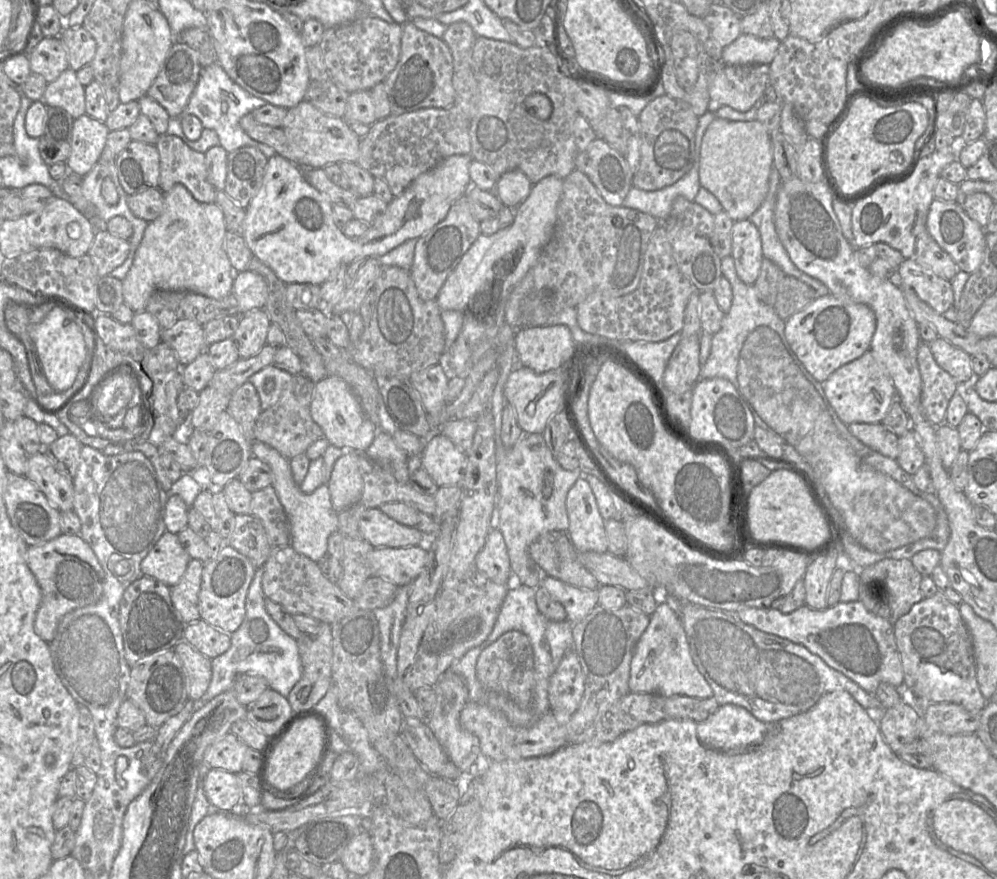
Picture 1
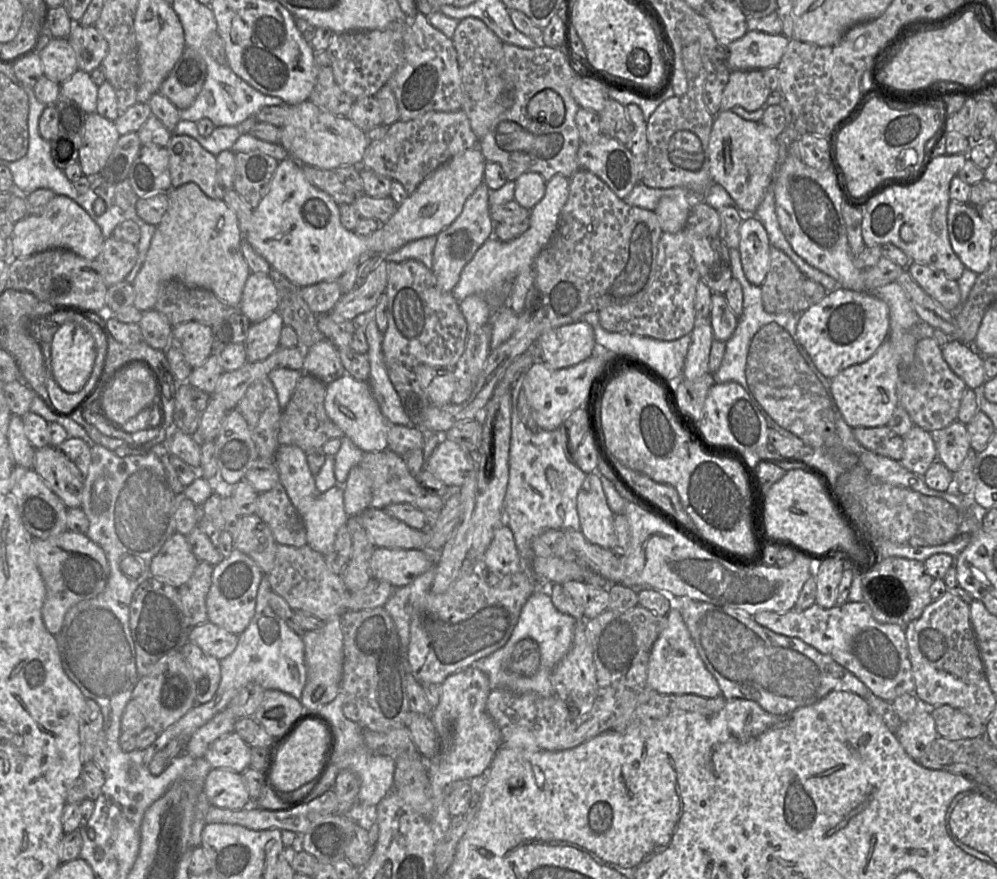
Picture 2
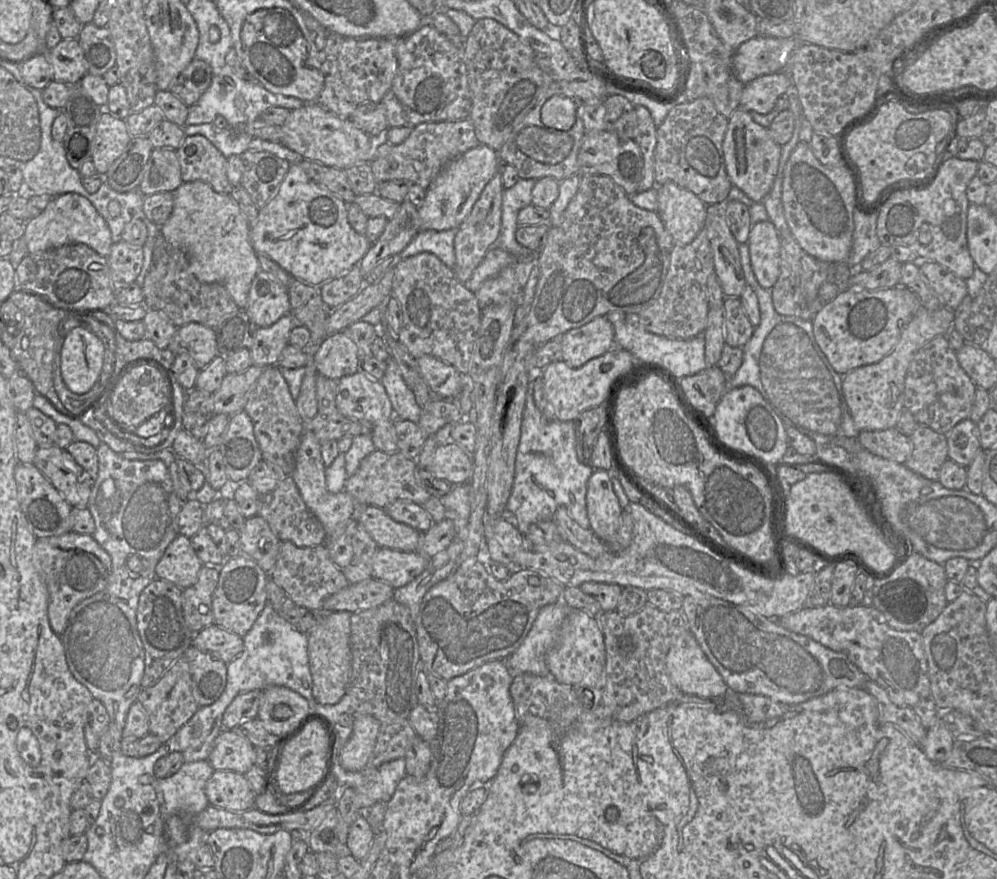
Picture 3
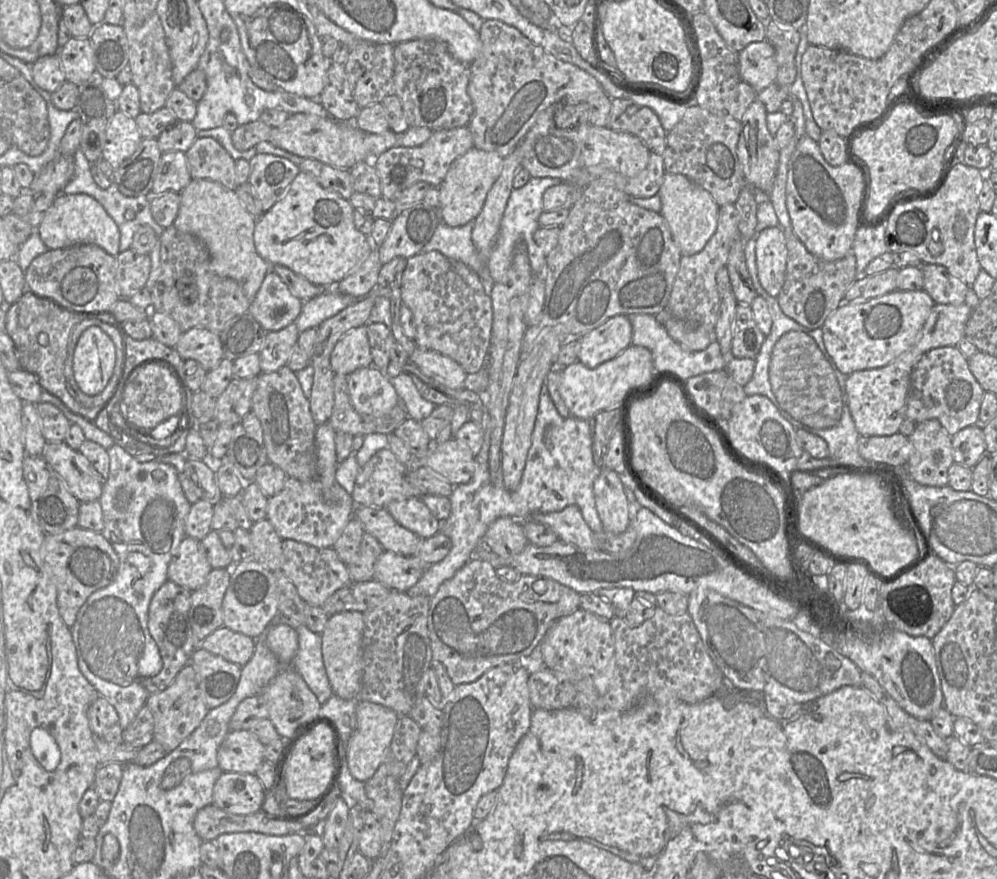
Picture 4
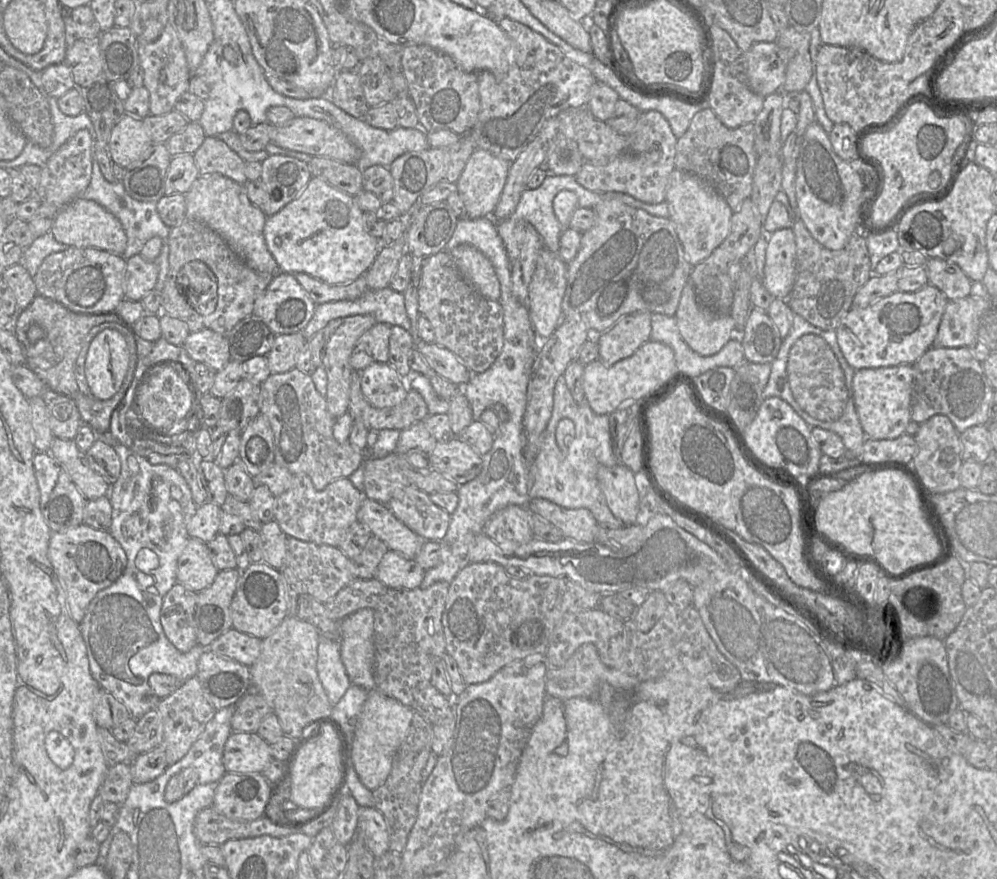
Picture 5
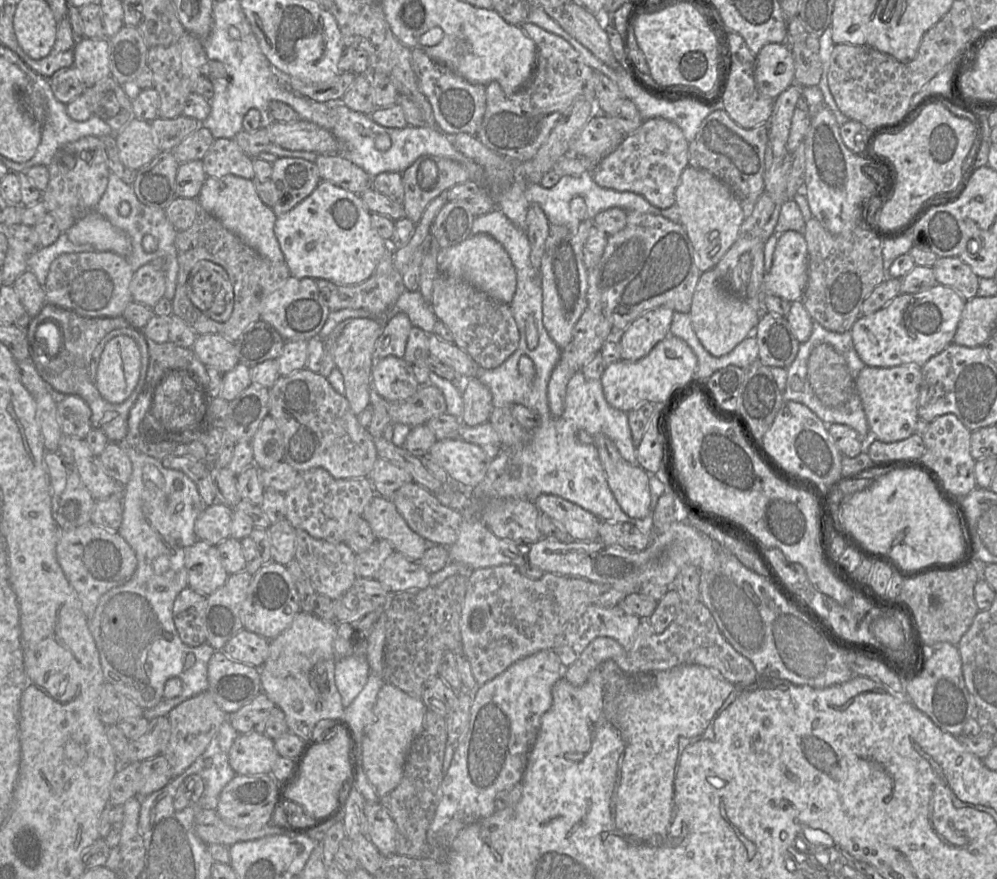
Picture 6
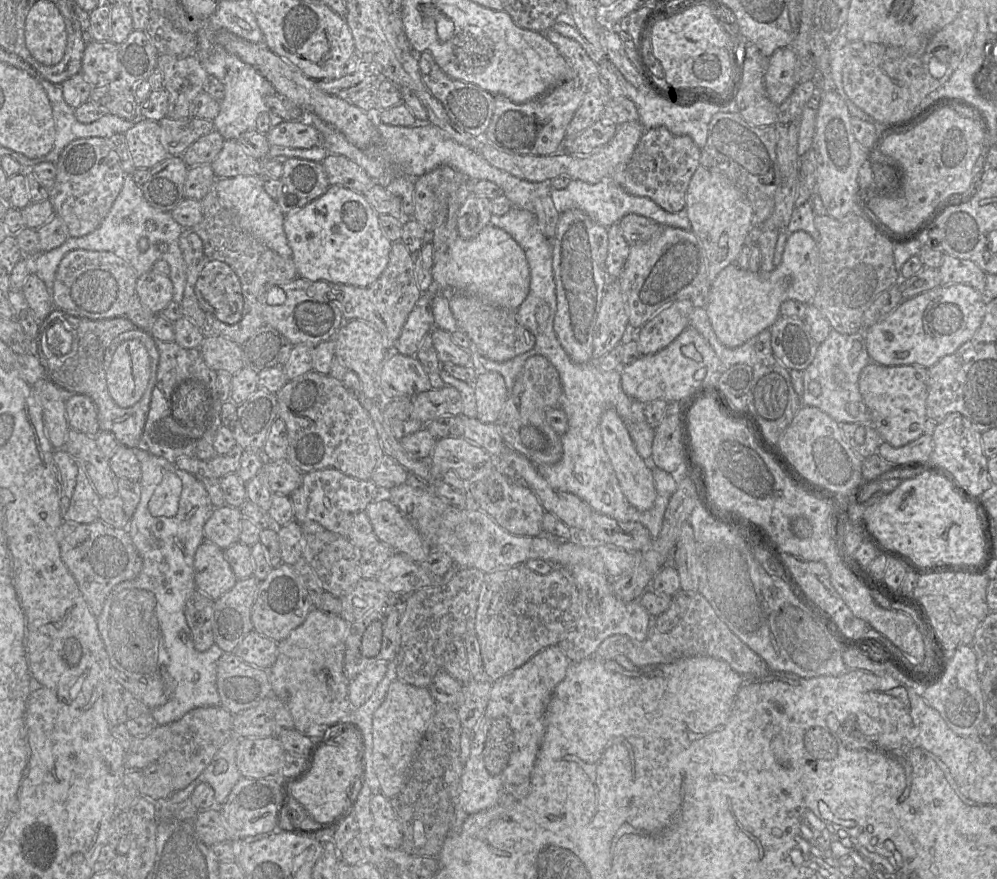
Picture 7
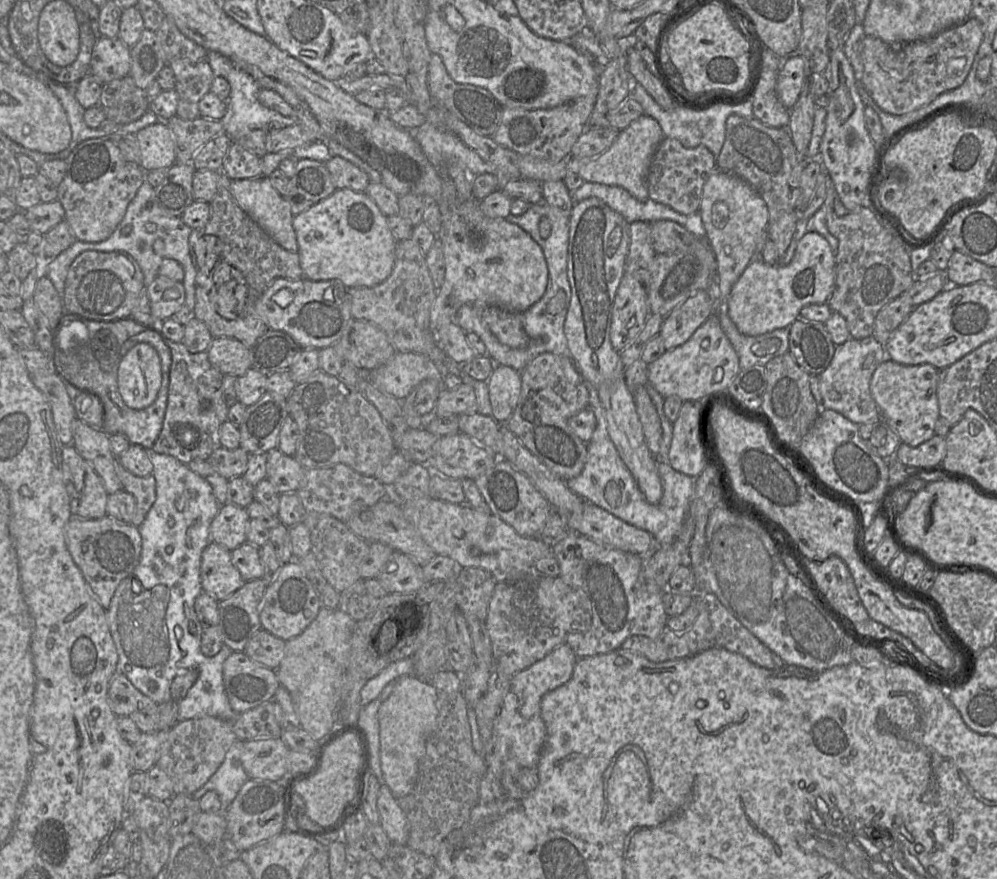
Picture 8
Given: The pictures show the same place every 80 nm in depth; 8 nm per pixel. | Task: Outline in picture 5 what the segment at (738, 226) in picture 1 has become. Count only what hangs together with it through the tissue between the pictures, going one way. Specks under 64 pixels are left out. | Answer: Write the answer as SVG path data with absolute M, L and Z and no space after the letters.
M792 229L772 232L769 239L762 284L775 298L785 300L795 282L796 244Z

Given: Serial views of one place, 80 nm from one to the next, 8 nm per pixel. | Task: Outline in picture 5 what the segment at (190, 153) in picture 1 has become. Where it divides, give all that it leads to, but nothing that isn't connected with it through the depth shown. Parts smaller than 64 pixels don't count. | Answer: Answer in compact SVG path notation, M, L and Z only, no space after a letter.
M206 137L193 158L200 176L220 174L241 185L247 182L244 173L246 162L216 137Z

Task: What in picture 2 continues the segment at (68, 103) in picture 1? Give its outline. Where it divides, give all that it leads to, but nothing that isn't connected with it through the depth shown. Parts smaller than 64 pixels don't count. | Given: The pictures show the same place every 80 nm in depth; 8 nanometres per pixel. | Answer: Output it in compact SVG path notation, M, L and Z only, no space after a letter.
M76 71L69 79L60 84L61 98L77 102L87 113L95 113L98 88L89 73Z

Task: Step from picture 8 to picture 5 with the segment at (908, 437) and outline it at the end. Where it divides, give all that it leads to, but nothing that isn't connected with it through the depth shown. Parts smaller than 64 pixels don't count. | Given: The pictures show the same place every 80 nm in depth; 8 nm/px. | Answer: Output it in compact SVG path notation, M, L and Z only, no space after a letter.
M906 363L857 370L852 378L855 408L865 435L871 439L895 439L905 434L911 421L914 364Z

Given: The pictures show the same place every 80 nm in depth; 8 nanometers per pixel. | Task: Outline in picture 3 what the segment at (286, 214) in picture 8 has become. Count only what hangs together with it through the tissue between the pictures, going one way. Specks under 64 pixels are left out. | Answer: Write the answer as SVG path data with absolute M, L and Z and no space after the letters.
M202 181L183 182L174 192L173 210L159 228L159 234L172 246L182 247L188 256L190 271L204 283L222 284L240 309L245 309L251 283L260 271L257 253L250 242L251 226L237 202L229 194L215 192Z

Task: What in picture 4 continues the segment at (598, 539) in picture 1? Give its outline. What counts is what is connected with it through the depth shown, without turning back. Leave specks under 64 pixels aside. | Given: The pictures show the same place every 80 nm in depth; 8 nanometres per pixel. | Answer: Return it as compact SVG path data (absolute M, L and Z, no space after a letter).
M602 468L593 484L595 507L603 531L619 534L630 524L629 503L619 474Z

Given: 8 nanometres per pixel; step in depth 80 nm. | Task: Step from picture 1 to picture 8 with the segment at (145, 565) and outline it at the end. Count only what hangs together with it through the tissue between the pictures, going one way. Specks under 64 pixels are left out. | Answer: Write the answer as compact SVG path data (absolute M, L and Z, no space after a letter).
M209 542L202 552L200 577L203 592L217 601L228 598L245 583L231 561L231 552L215 542Z

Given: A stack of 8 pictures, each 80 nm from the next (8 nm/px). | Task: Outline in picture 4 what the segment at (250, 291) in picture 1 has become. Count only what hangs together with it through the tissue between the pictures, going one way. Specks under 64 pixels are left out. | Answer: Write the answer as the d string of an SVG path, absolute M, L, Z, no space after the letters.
M269 271L261 284L261 287L251 301L248 311L265 330L279 331L296 321L301 314L303 303L302 300L295 297L290 292L287 285L276 273Z

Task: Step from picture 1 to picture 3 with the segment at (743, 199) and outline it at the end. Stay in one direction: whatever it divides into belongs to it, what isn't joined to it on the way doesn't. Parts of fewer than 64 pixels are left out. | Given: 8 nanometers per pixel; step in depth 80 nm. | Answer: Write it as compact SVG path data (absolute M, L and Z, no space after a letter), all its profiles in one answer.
M738 108L728 117L722 150L726 172L733 187L741 190L751 202L761 203L773 185L781 153L781 146L769 129L756 123L751 112Z

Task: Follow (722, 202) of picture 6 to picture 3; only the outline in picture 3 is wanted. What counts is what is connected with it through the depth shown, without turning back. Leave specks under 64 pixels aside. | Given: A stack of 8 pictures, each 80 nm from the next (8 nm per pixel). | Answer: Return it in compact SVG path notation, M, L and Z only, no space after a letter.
M674 182L659 186L657 214L677 245L691 243L704 226L707 204Z

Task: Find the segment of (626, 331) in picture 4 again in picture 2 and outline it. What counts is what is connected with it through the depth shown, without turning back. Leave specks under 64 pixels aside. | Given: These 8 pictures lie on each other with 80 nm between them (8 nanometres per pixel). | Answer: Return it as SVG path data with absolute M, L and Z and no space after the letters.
M584 321L562 325L543 333L533 346L539 350L539 362L553 369L571 367L592 356L594 328Z

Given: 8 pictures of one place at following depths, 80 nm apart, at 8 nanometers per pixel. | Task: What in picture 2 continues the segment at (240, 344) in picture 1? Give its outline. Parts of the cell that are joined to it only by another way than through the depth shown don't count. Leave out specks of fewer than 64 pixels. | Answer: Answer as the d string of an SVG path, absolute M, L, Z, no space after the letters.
M276 311L264 320L252 323L244 342L247 360L251 362L264 360L278 350L283 327L282 317Z

